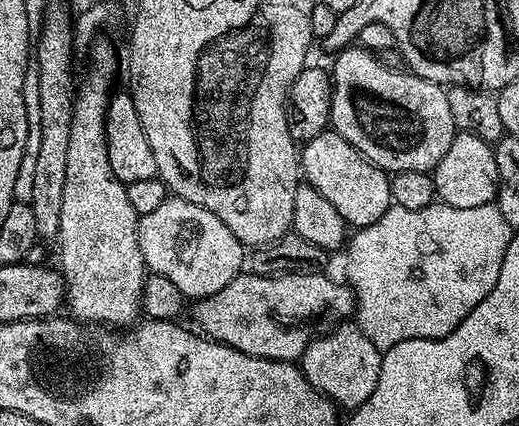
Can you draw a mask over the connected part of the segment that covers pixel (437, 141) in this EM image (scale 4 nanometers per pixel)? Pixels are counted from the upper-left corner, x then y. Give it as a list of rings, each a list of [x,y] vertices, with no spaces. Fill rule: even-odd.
[[[352,45],[338,52],[334,56],[335,68],[330,68],[329,74],[331,76],[331,122],[330,126],[338,135],[345,137],[345,141],[349,141],[349,145],[353,145],[353,149],[357,149],[365,156],[370,163],[377,164],[388,173],[396,171],[426,171],[428,173],[434,172],[436,165],[441,161],[441,157],[445,157],[445,153],[449,153],[449,145],[453,145],[457,128],[453,121],[453,113],[449,113],[449,101],[447,100],[446,90],[440,84],[430,83],[421,77],[412,75],[410,71],[404,69],[401,71],[394,71],[383,66],[378,54],[373,51],[368,51],[365,47]]]

